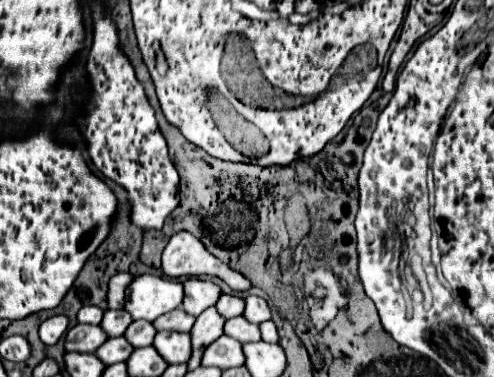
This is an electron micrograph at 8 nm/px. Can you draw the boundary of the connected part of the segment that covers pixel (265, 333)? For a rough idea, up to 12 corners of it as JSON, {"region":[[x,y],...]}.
{"region":[[264,321],[260,327],[262,341],[276,343],[278,333],[272,321]]}

